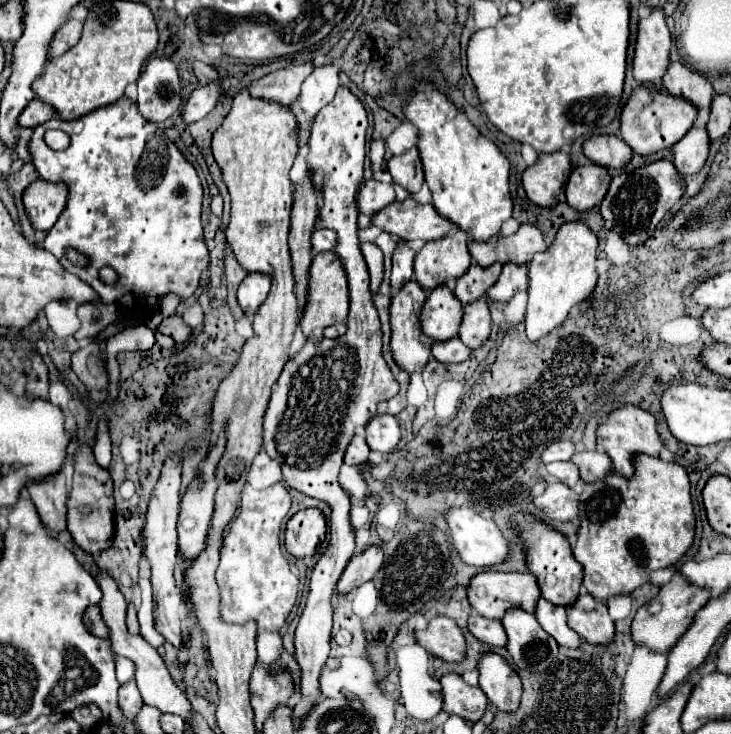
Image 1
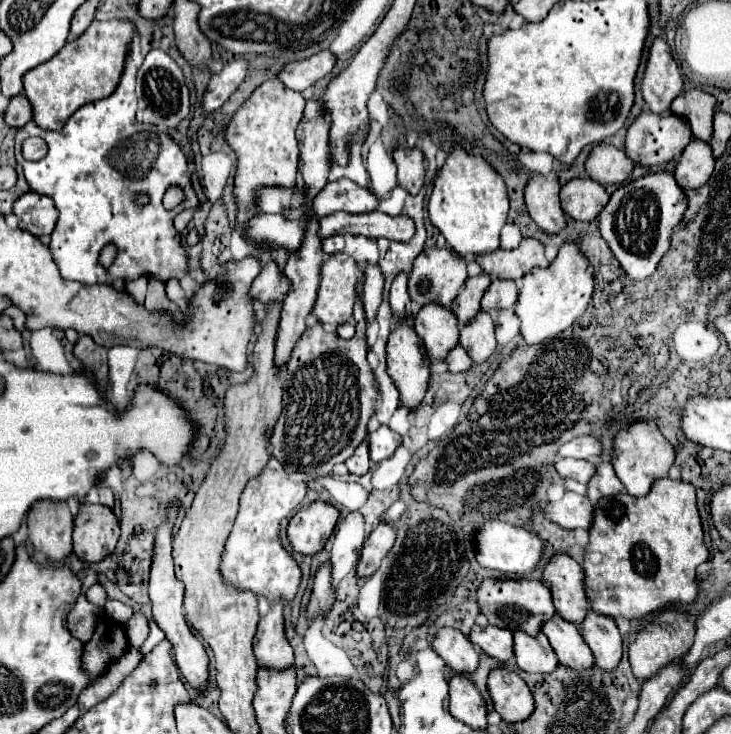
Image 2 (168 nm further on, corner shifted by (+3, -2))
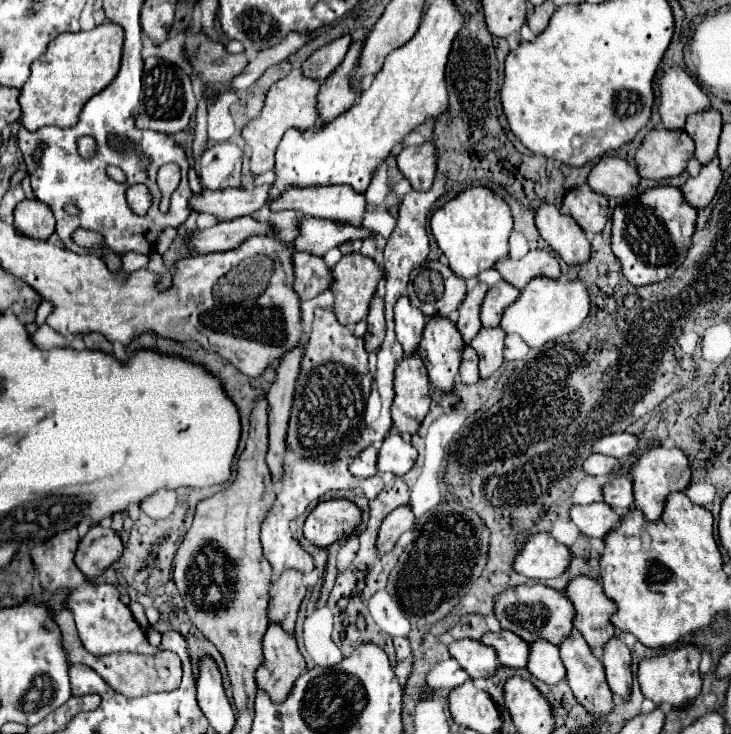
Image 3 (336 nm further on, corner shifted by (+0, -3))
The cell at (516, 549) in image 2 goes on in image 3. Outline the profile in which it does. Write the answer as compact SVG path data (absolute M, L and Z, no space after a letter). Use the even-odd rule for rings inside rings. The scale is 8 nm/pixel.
M534 533L528 535L526 543L516 553L514 569L524 577L546 581L564 573L570 559L570 549L558 543L550 533Z

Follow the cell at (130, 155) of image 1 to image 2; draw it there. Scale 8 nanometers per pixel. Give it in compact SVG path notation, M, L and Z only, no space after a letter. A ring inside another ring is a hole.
M129 52L125 58L125 70L121 82L111 96L81 106L81 110L77 110L59 132L43 130L35 122L27 122L15 134L15 158L17 164L23 166L29 188L37 194L49 196L55 202L55 208L59 210L59 220L51 234L49 248L65 280L73 278L81 284L111 284L115 278L133 280L139 274L155 274L159 280L183 278L187 274L187 254L185 248L181 248L181 236L173 226L173 218L187 208L197 208L199 200L189 182L187 158L183 150L175 144L175 140L167 132L161 132L155 126L141 126L135 120L135 110L137 110L135 74L137 68ZM29 136L41 136L47 140L49 152L43 160L27 162L21 156L21 144ZM171 186L179 186L185 192L185 200L173 210L165 210L161 200L167 188ZM135 192L147 192L151 196L151 202L145 208L139 208L133 202ZM105 244L115 244L119 250L115 262L109 268L103 268L99 264L99 252Z

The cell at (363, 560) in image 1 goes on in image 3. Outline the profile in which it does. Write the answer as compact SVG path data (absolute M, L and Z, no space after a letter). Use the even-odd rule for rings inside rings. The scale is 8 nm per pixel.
M398 507L396 511L392 511L380 525L378 531L378 539L376 539L376 549L380 551L380 555L386 555L392 551L396 539L408 531L414 523L414 515L410 511L410 507Z

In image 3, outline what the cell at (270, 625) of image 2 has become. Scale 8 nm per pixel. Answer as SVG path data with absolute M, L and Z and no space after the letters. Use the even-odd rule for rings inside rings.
M288 569L280 575L276 583L270 587L270 605L268 605L268 621L280 623L284 631L294 633L294 621L298 615L298 607L306 595L306 587L302 585L302 573Z

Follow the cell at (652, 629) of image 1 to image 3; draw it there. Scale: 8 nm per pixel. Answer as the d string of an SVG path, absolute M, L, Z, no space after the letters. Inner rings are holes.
M678 645L660 653L656 657L646 657L638 665L638 683L646 699L652 699L656 705L670 703L672 707L682 707L690 703L702 687L702 679L698 673L702 649L698 645Z

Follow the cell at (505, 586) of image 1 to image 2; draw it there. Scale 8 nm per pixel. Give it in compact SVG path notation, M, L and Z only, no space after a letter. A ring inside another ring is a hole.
M485 580L477 590L477 602L483 614L489 618L489 624L509 630L521 630L529 636L537 636L541 626L555 616L555 608L551 602L551 590L537 580Z

